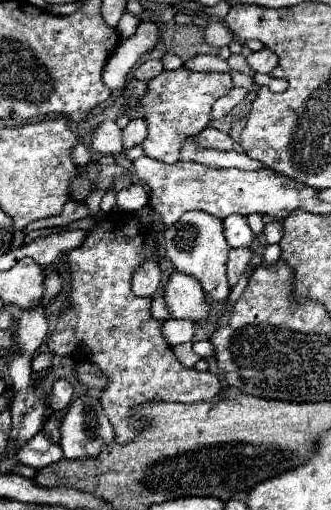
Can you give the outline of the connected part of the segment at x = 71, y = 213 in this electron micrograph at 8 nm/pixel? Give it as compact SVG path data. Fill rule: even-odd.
M69 200L63 208L63 213L55 217L34 221L30 223L28 226L26 226L24 232L28 233L29 231L33 230L67 225L71 222L83 219L88 215L89 210L86 207L86 205L75 202L73 200Z

